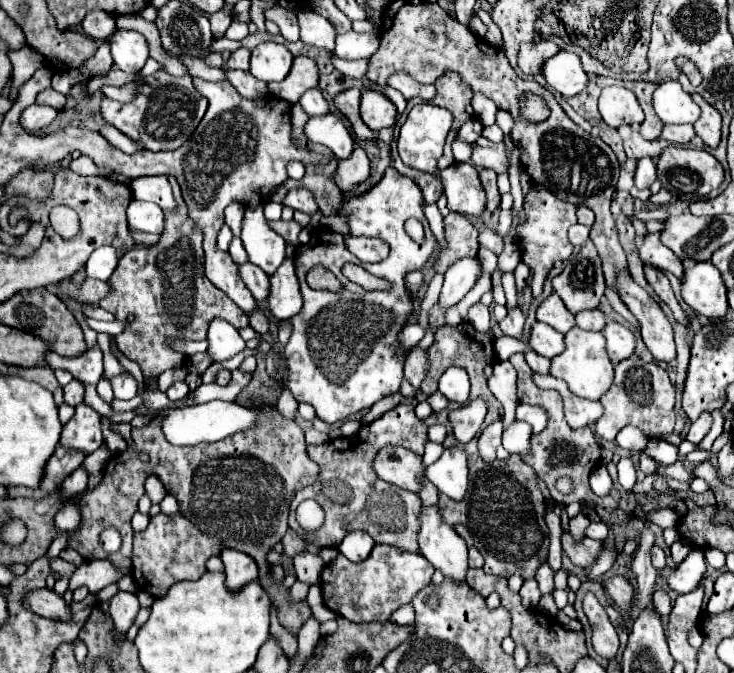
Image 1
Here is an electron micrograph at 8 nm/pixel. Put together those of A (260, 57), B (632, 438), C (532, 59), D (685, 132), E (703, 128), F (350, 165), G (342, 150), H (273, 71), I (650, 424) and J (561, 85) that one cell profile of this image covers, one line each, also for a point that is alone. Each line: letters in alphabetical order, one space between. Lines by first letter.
A H
B
C
D
E
F
G
I
J

